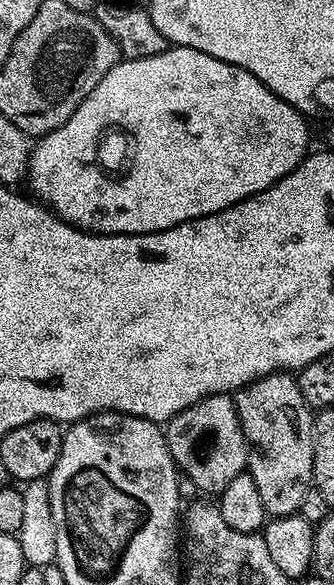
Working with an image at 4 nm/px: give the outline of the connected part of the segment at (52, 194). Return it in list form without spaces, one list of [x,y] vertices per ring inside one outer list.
[[[170,46],[162,54],[154,54],[150,58],[121,59],[119,64],[115,64],[106,74],[106,78],[102,78],[102,82],[98,82],[98,86],[94,86],[94,90],[86,94],[78,110],[74,110],[74,114],[70,114],[70,118],[62,122],[62,126],[39,137],[31,145],[26,184],[32,187],[31,195],[39,203],[67,224],[81,228],[83,232],[95,232],[97,236],[144,236],[147,232],[161,232],[185,224],[188,220],[197,220],[221,212],[266,190],[271,184],[278,183],[309,155],[308,124],[304,120],[307,119],[297,108],[290,106],[281,96],[274,95],[246,69],[230,62],[222,62],[218,58],[210,58],[210,54],[202,54],[193,48]]]

